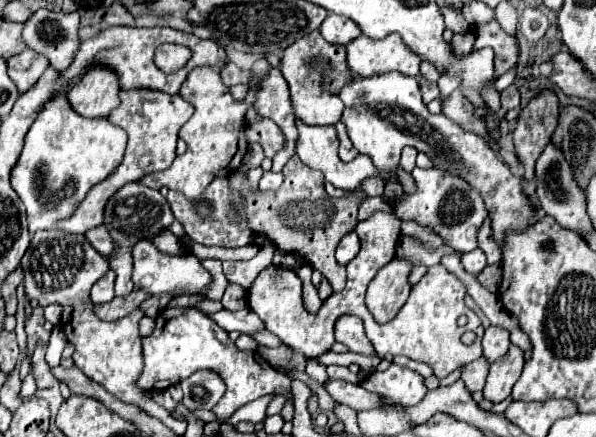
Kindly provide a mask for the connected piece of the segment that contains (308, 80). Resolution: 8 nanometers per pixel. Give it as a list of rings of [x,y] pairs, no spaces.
[[[319,30],[291,44],[281,58],[281,72],[291,88],[293,114],[297,120],[307,122],[309,126],[325,126],[337,124],[343,112],[343,102],[333,94],[333,90],[341,90],[347,82],[351,82],[351,70],[345,60],[345,48],[329,44]]]

